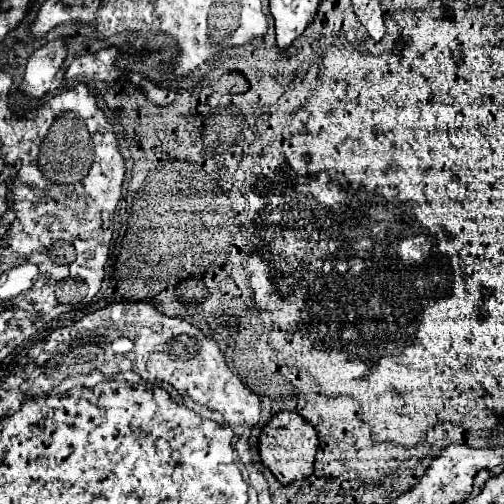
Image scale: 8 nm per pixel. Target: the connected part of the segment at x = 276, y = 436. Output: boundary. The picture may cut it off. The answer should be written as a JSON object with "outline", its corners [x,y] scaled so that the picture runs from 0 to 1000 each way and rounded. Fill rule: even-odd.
{"outline":[[[554,817],[550,825],[542,825],[542,833],[522,849],[514,869],[514,897],[518,897],[522,921],[565,964],[581,960],[585,952],[605,952],[621,940],[629,885],[633,885],[633,873],[629,873],[625,849],[609,841],[593,821],[581,821],[581,817]]]}

